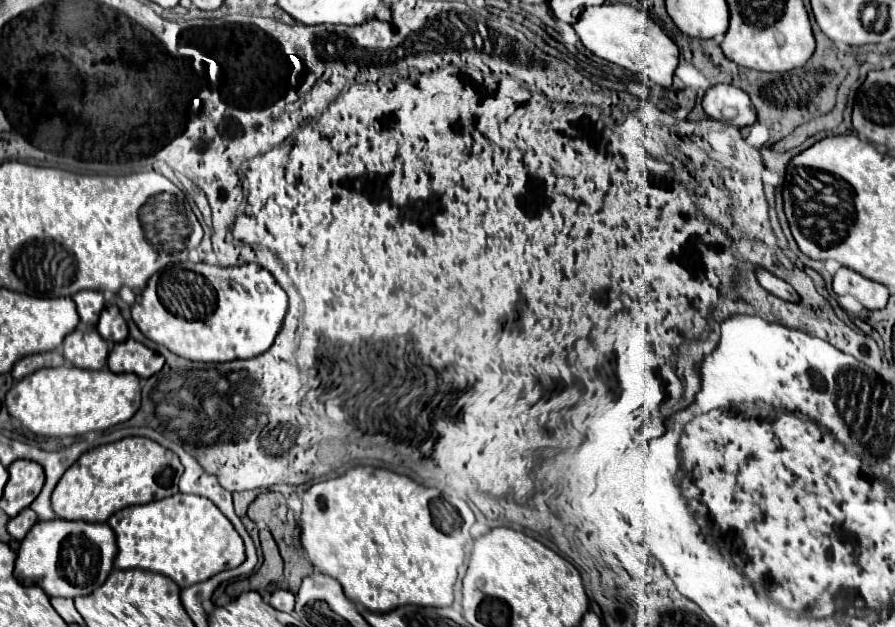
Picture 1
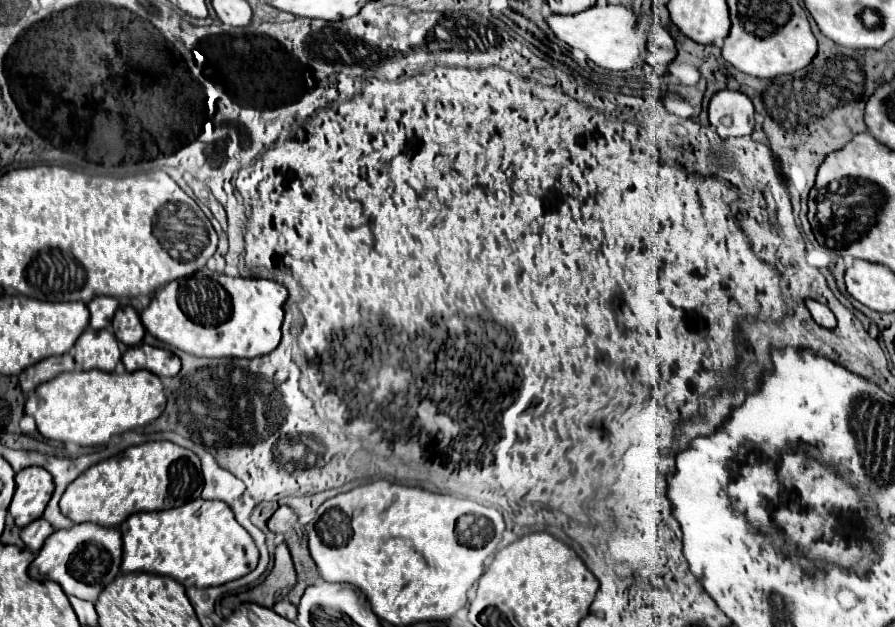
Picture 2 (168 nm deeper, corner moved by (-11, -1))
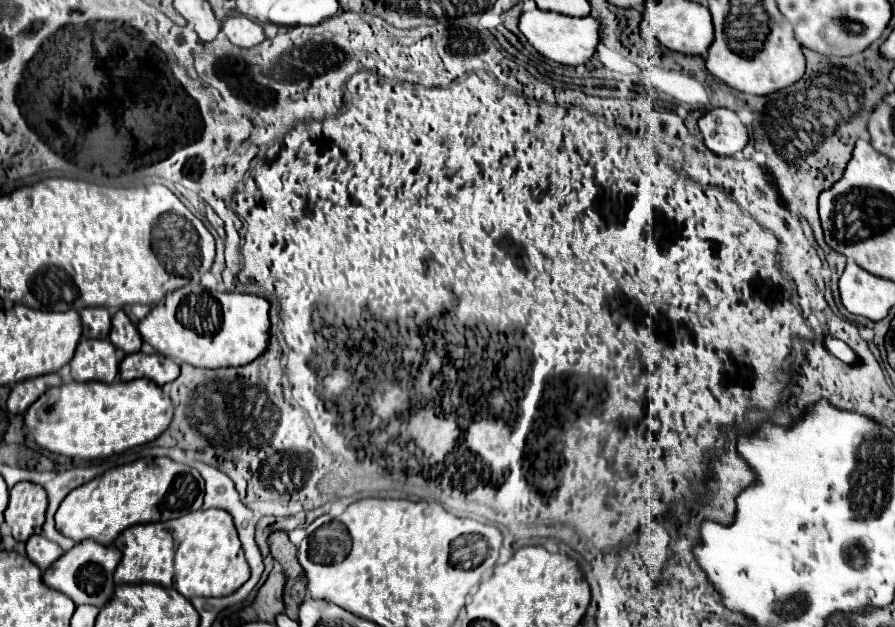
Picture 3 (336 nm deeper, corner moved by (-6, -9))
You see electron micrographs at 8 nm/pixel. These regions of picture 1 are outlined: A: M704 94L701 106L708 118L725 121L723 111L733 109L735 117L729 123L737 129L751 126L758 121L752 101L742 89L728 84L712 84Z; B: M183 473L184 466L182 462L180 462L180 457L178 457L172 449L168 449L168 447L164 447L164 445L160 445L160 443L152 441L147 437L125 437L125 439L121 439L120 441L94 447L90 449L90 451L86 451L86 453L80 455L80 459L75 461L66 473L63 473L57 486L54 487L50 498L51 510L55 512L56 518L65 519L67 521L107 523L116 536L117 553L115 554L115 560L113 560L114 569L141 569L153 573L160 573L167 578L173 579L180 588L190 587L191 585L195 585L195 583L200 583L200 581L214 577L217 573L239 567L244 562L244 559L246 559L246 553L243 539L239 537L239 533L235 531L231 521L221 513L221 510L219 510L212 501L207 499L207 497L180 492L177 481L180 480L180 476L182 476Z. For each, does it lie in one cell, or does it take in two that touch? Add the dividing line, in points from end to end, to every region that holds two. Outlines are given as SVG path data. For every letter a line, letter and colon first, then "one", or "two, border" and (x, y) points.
A: one
B: two, border (180, 492), (143, 504), (133, 504), (121, 508), (105, 522)

